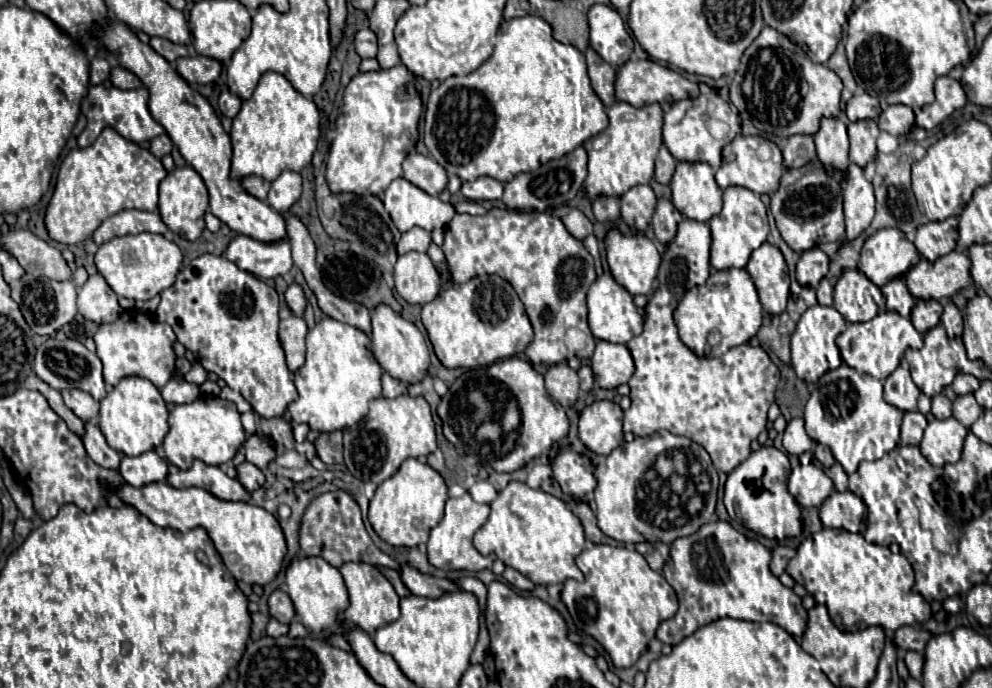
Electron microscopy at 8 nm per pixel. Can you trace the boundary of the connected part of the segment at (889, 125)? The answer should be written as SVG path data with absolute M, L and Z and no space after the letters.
M904 104L884 106L882 114L878 116L878 128L894 136L908 134L912 130L912 124L914 124L914 112Z

